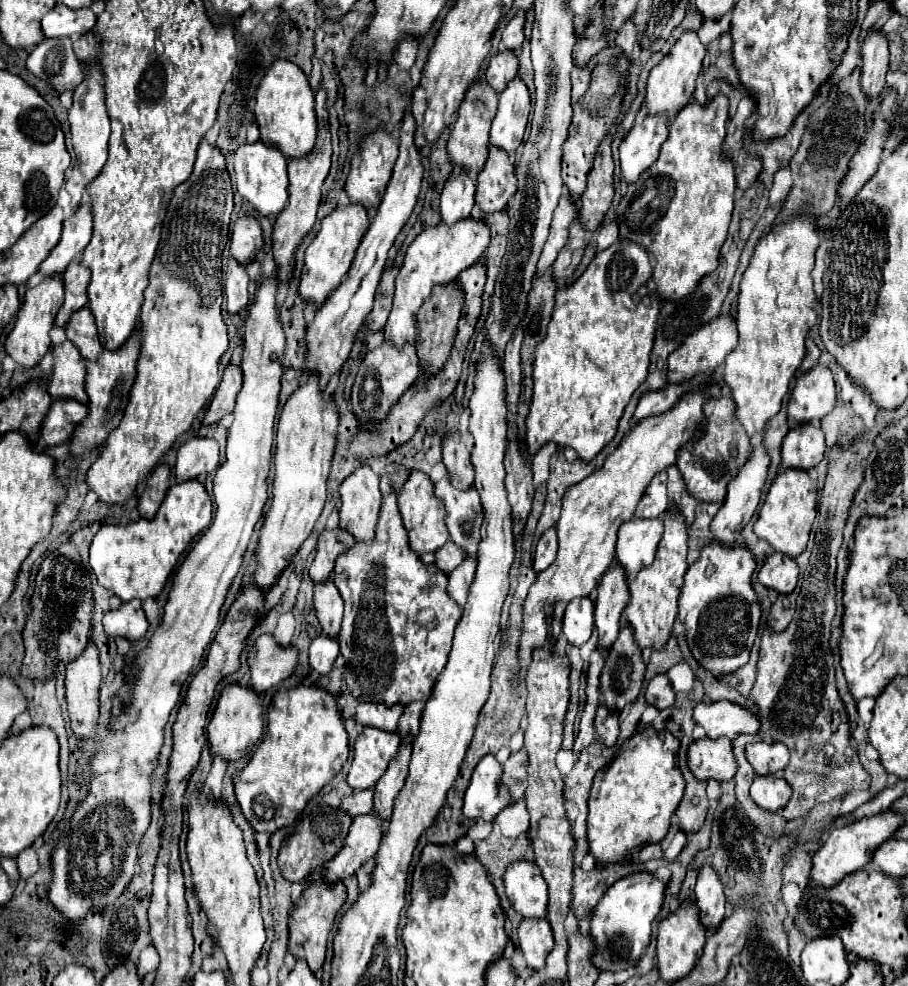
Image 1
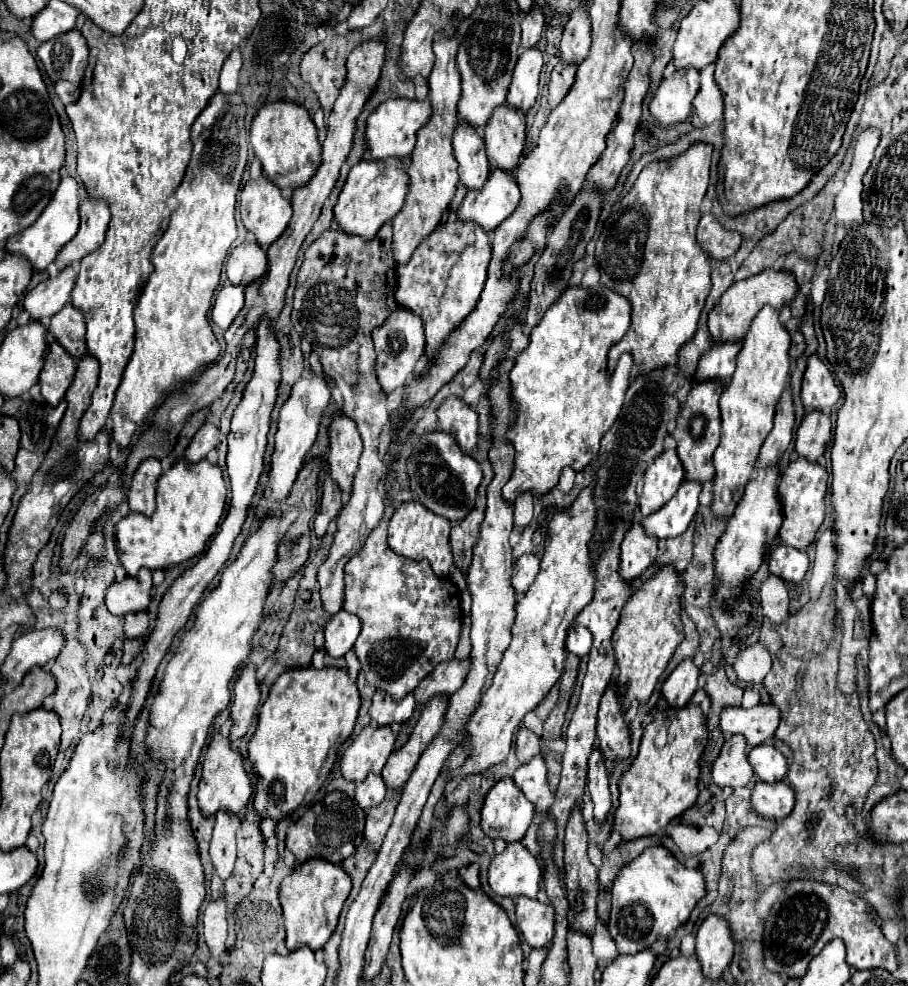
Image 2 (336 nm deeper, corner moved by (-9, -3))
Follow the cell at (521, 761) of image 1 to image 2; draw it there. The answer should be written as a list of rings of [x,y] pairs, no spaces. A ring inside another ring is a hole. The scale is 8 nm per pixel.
[[[525,726],[517,730],[515,744],[517,744],[517,758],[519,758],[521,764],[527,764],[533,756],[537,756],[541,752],[539,750],[539,740],[541,738],[533,730],[529,730]]]

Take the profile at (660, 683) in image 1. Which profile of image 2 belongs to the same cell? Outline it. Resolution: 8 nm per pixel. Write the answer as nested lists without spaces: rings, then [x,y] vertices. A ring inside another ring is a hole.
[[[687,660],[681,662],[663,682],[661,692],[673,708],[655,712],[653,722],[643,730],[637,758],[619,780],[621,796],[613,826],[617,832],[621,832],[623,840],[635,840],[663,832],[673,818],[681,816],[697,800],[699,760],[709,738],[705,714],[699,706],[687,704],[697,690],[697,680],[699,668],[693,664],[693,660]]]

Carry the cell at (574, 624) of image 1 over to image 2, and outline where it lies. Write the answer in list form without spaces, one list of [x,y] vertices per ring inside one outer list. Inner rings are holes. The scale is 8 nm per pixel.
[[[573,624],[569,634],[567,634],[567,640],[565,640],[565,646],[571,654],[577,654],[577,656],[585,656],[589,654],[591,650],[591,632],[585,628],[585,626],[579,626],[579,624]]]

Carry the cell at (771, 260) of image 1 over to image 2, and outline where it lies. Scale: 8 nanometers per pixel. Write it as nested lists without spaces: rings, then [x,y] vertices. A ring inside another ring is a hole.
[[[765,306],[751,324],[743,348],[737,356],[737,370],[721,394],[721,442],[713,454],[713,502],[711,512],[715,518],[727,520],[743,496],[747,482],[755,472],[755,458],[761,444],[773,428],[775,404],[789,380],[789,346],[791,338],[779,322],[779,312]]]

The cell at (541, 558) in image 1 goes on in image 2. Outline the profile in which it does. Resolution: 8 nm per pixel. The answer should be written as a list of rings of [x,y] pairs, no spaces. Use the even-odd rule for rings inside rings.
[[[523,554],[517,564],[513,566],[513,578],[511,578],[511,586],[515,590],[515,594],[525,592],[531,582],[535,580],[539,572],[539,558],[535,554]]]

